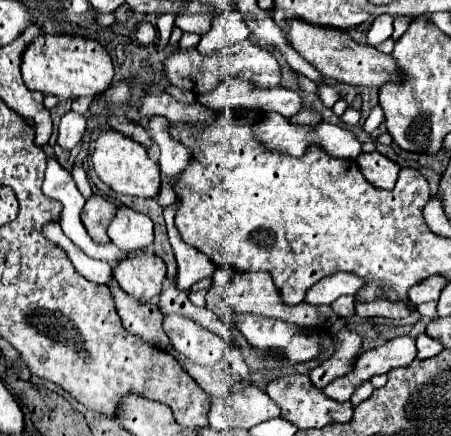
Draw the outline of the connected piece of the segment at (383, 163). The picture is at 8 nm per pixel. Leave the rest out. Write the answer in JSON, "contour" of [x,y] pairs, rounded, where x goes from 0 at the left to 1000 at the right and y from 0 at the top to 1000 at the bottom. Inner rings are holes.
{"contour":[[[829,346],[829,351],[798,351],[794,356],[794,383],[803,392],[803,401],[834,429],[860,433],[874,429],[878,420],[878,401],[887,392],[882,374],[865,369],[856,356]]]}

